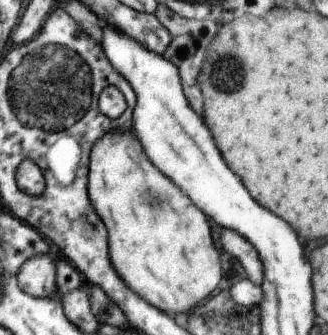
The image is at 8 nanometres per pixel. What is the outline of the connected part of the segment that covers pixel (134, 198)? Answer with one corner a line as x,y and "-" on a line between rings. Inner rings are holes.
107,131
107,133
95,142
91,149
92,155
92,175
88,175
88,199
92,199
92,207
96,207
96,211
100,211
100,219
104,219
104,223
108,223
108,247
112,247
112,267
116,267
116,271
120,271
120,277
124,279
124,283
128,283
128,287
132,287
132,291
136,291
136,295
140,295
142,299
148,299
148,303
152,303
152,307
164,311
166,315
180,317
180,315
190,315
196,307
196,303
200,303
202,299
210,297
210,293
218,287
220,279
222,279
222,265
220,265
220,255
216,251
216,247
212,245
212,233
210,233
210,223
206,219
207,215
201,208
196,207
192,203
191,198
168,176
165,176
151,160
147,158
143,151
143,146
131,131

